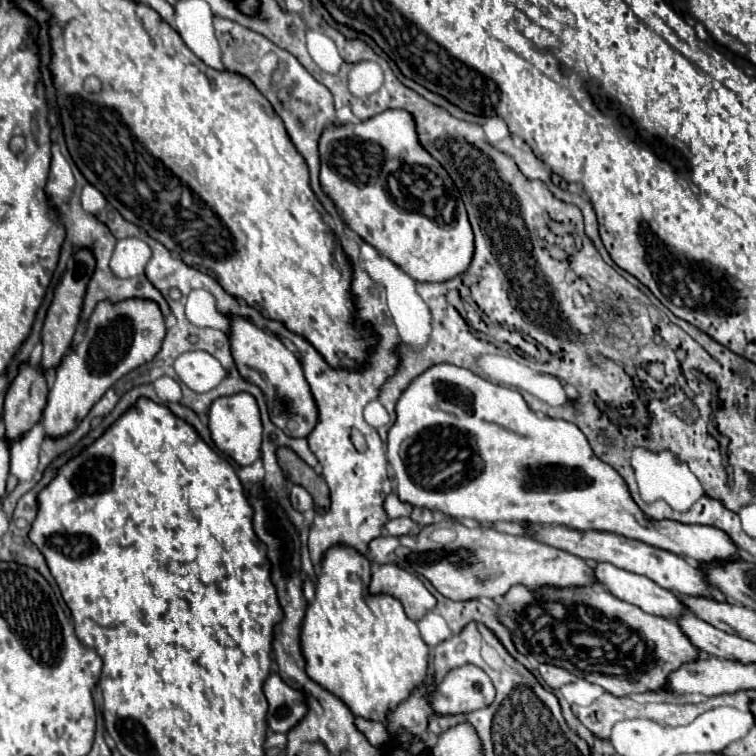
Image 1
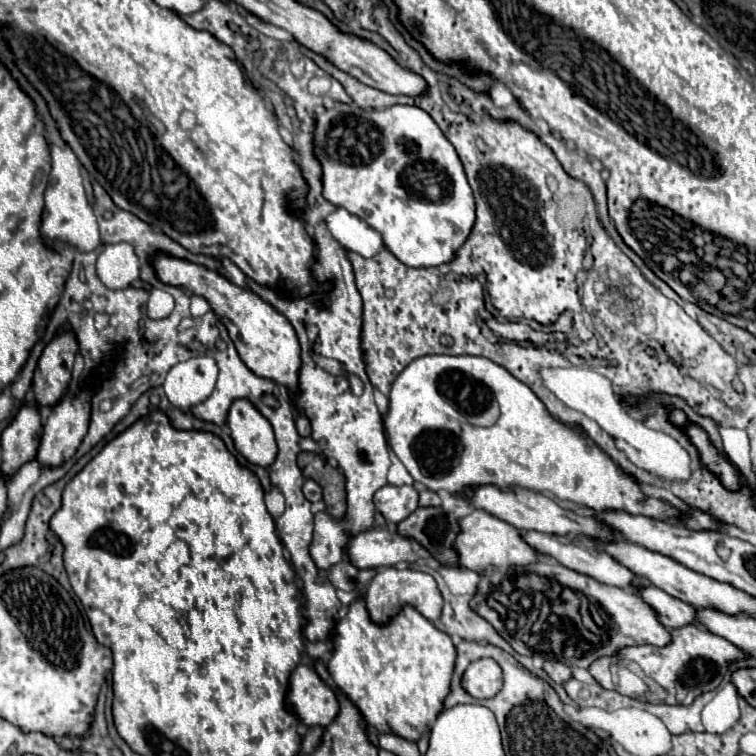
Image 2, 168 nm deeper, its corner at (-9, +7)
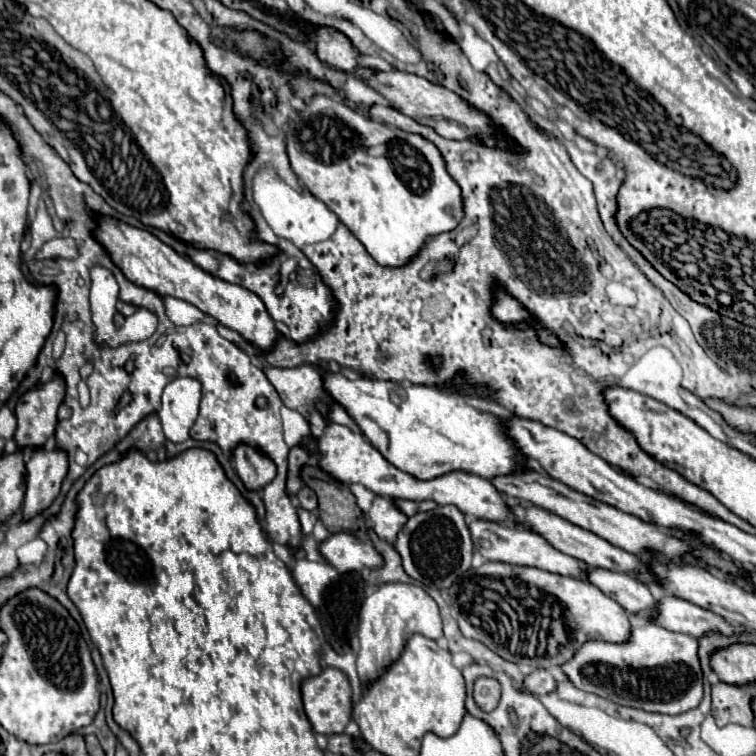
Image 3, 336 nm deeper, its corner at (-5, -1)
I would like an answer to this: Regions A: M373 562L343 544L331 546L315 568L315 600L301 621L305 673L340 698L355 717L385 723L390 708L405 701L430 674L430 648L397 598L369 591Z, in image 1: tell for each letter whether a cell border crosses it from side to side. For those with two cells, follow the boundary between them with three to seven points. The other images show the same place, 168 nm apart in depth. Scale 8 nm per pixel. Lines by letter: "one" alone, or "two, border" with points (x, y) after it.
A: one

